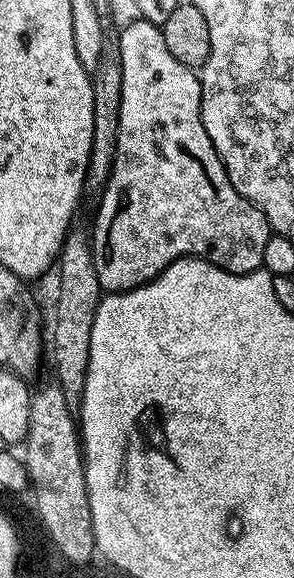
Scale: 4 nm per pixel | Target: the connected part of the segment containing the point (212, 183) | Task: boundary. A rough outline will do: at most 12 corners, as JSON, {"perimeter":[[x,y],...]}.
{"perimeter":[[121,26],[114,166],[92,222],[106,293],[181,257],[262,268],[199,74]]}

